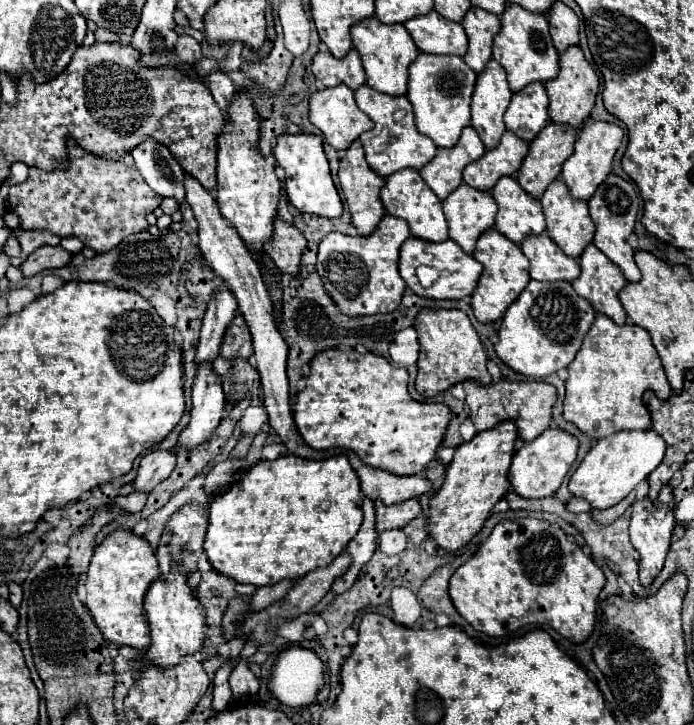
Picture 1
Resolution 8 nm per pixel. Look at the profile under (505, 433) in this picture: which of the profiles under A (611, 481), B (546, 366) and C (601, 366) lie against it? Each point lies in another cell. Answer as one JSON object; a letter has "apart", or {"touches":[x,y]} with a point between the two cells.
{"A":"apart","B":"apart","C":"apart"}

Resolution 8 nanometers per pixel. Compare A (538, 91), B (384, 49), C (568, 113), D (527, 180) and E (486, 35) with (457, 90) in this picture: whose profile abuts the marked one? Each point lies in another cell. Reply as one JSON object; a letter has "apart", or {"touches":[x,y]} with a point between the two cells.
{"A":"apart","B":{"touches":[408,74]},"C":"apart","D":"apart","E":{"touches":[468,66]}}

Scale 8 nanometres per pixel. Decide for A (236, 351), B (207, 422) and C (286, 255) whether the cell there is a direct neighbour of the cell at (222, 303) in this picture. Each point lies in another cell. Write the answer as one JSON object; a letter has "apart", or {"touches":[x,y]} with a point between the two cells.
{"A":{"touches":[224,331]},"B":{"touches":[205,362]},"C":"apart"}

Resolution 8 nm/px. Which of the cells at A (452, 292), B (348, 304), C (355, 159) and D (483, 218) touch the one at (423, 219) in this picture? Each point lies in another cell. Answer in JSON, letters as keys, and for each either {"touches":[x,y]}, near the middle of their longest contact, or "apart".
{"A":{"touches":[428,241]},"B":{"touches":[402,219]},"C":{"touches":[380,197]},"D":{"touches":[445,218]}}

